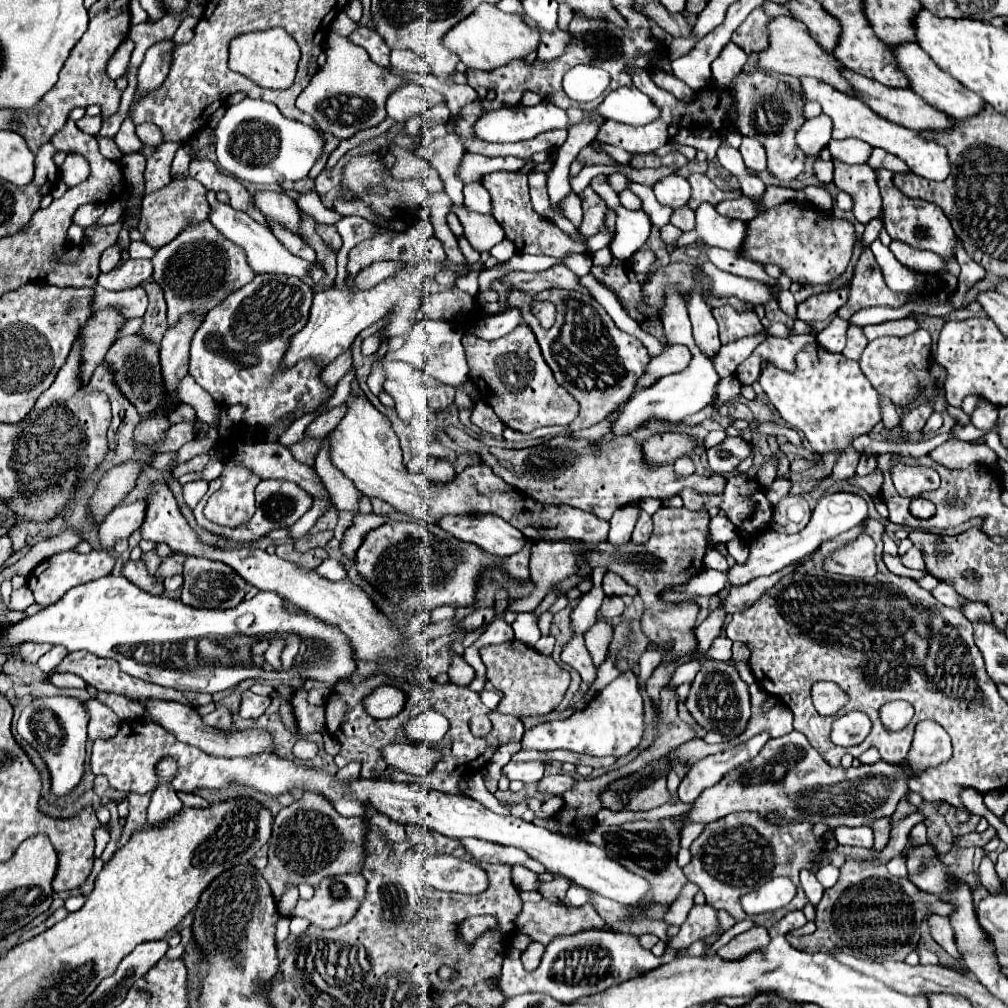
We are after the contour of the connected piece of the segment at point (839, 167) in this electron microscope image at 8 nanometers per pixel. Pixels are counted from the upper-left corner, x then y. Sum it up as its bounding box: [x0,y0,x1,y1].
[832,159,882,225]

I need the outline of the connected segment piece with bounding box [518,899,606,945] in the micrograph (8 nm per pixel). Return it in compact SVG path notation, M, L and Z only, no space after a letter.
M542 899L538 903L524 903L522 913L518 915L518 931L542 945L548 945L550 939L556 939L558 935L572 935L586 927L606 927L588 903L580 909L568 909L562 903L548 903Z

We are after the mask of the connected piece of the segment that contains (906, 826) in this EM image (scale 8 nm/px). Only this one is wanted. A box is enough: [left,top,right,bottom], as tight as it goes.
[878,811,924,863]

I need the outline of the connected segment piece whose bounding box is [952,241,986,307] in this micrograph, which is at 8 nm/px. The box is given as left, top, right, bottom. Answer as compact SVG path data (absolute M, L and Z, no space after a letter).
M962 241L956 243L954 253L956 253L956 259L958 259L960 267L962 267L962 279L958 281L958 291L956 291L954 299L952 299L952 303L954 303L954 307L960 307L960 305L964 303L966 291L968 291L974 283L978 283L980 279L984 279L984 273L986 273L986 271L984 271L976 261L972 261L972 259L968 257L968 253L966 253L964 247L962 247Z

